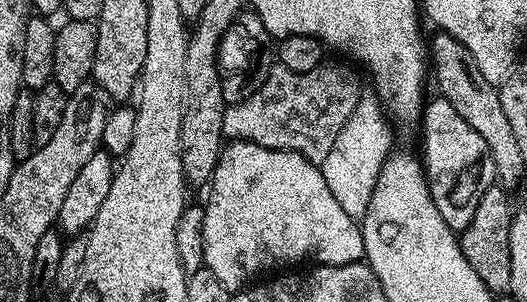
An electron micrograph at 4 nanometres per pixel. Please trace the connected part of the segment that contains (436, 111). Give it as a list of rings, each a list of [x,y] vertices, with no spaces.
[[[441,97],[423,106],[420,116],[420,128],[422,127],[422,151],[420,158],[426,176],[426,182],[430,185],[432,201],[436,209],[440,209],[440,217],[444,217],[455,233],[461,233],[468,229],[472,217],[476,214],[476,205],[480,205],[480,197],[489,187],[495,186],[496,176],[492,153],[488,153],[488,144],[448,101]]]

